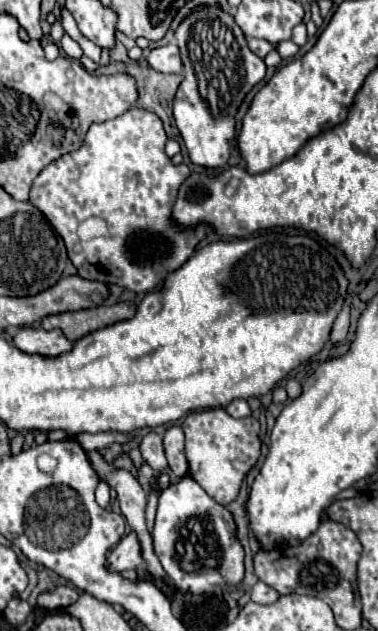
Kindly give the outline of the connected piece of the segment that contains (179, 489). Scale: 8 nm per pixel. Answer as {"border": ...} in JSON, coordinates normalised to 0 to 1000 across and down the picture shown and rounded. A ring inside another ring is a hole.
{"border":[[[505,756],[474,759],[463,769],[452,769],[421,784],[405,867],[442,914],[463,924],[468,933],[489,940],[542,940],[585,927],[622,930],[643,924],[648,876],[638,857],[627,854],[627,832],[616,813],[601,803],[579,800],[563,788],[553,788],[542,775]],[[537,823],[563,832],[558,845],[542,845]]]}

